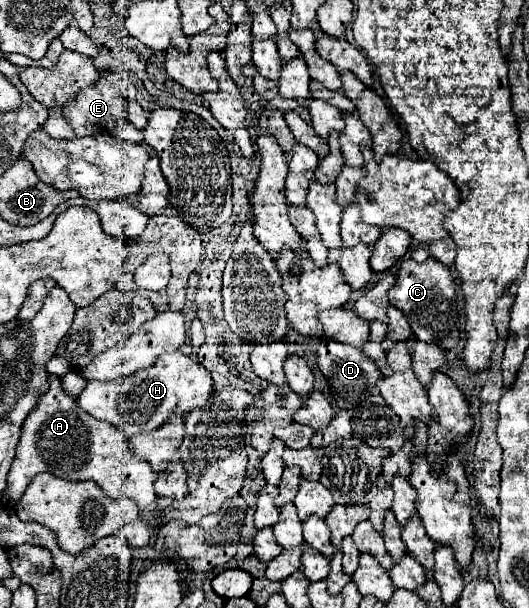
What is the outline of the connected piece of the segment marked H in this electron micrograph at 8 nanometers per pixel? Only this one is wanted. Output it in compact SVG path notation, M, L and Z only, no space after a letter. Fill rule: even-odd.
M179 351L163 353L157 357L155 365L149 369L141 369L133 375L115 381L89 381L87 387L79 395L79 405L89 415L103 419L117 429L121 429L127 437L135 433L147 433L161 427L169 415L187 415L197 407L203 407L213 391L211 373L189 355Z

